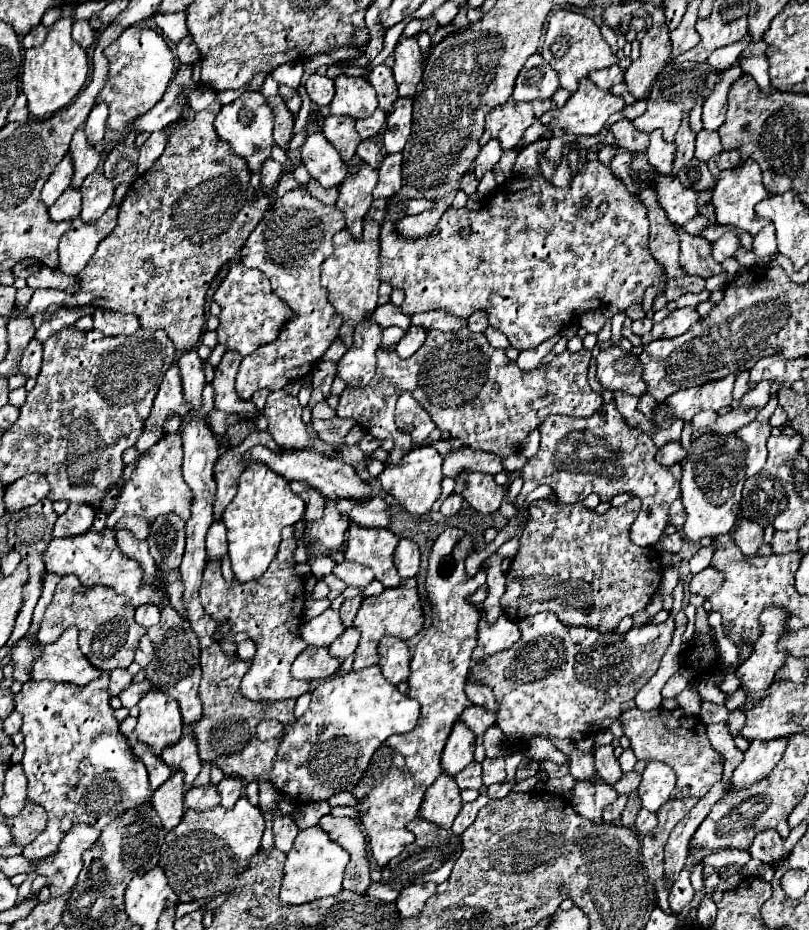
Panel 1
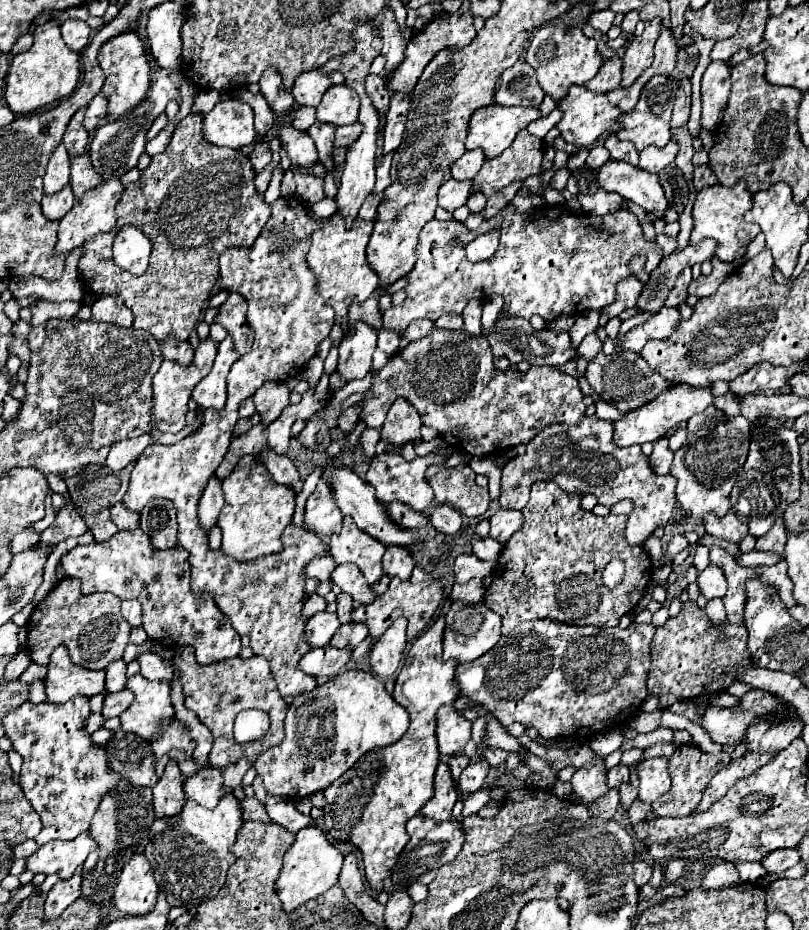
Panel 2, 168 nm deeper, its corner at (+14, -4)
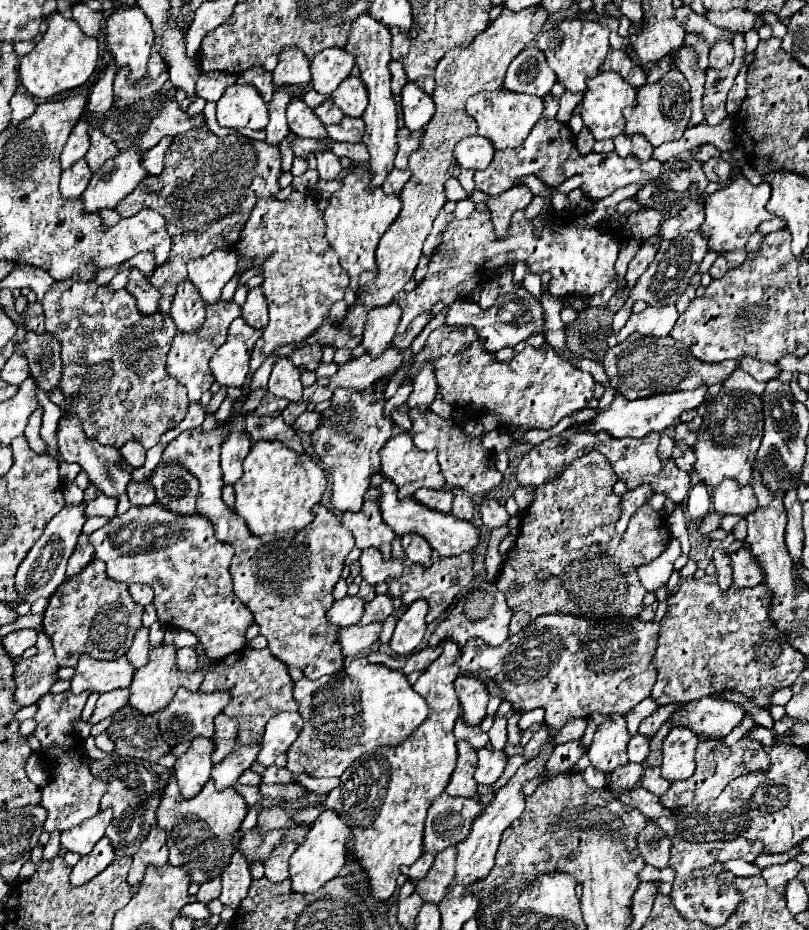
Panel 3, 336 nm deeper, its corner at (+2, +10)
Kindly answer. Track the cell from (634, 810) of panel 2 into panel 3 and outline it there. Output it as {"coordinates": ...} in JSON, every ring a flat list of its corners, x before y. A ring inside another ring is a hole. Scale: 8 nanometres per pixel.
{"coordinates":[[645,768,645,776,643,776,643,780,641,780,641,786,643,786,645,790,657,794,657,796,663,796,663,792,665,792,667,786,669,786,669,782,661,776,659,768]]}

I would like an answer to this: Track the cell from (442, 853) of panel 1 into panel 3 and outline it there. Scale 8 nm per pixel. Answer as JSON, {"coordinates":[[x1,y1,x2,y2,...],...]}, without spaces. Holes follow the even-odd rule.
{"coordinates":[[441,794,429,808,425,820,423,852,439,854,447,846,455,846,469,834,473,818,481,814,483,804,475,798,451,798]]}

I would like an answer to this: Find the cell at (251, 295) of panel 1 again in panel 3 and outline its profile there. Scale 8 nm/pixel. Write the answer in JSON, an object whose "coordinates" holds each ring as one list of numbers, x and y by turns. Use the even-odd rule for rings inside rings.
{"coordinates":[[251,288,249,294,247,294,247,302,245,306,241,308,241,316,243,320,255,328,255,330,263,330,267,326,267,302,265,302,265,296,261,292,261,288]]}

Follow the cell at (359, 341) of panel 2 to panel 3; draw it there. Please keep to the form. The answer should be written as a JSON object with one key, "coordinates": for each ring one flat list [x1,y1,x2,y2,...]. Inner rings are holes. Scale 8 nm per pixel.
{"coordinates":[[393,302,389,306,373,308,367,314,365,334,363,334,361,346,367,350,369,356,377,358,389,348,389,344,397,332,399,318,401,318,401,312,397,308,397,302]]}

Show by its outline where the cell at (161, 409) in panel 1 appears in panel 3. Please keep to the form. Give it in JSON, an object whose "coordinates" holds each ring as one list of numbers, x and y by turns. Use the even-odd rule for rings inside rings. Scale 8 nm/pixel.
{"coordinates":[[217,300,213,306,207,306,207,318,201,330,191,332,191,334,181,334,181,332,175,334,171,350,167,354,167,372,171,374,171,378,177,378,177,382,181,382,187,388,189,402,199,402,201,394,207,392,211,384,215,382,209,370,209,360,215,354,215,350,225,342,227,328,237,316,241,316,241,308,237,304]]}

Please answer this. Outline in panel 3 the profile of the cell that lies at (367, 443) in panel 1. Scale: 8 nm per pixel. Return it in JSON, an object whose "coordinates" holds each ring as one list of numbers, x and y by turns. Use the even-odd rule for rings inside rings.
{"coordinates":[[423,366,423,370,413,378,413,392,407,398,409,410,419,408,427,410,437,396,437,380,433,374,433,366]]}

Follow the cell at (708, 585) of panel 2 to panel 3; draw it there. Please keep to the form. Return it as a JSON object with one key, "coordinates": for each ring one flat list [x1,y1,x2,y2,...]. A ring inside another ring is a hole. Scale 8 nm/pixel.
{"coordinates":[[741,548,737,552,731,552,729,558,731,558,731,568,733,568,733,582,737,588,751,588,763,582,761,578,763,572,757,566,751,552]]}

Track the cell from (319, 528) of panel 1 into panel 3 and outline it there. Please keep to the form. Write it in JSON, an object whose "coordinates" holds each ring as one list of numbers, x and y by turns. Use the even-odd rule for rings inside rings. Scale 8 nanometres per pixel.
{"coordinates":[[377,382,369,390,337,390,331,408,323,412,321,428,311,434,313,448,331,474,331,504,339,512,357,512,369,488,369,476,379,472,379,450,393,432,393,422,383,418,383,386]]}

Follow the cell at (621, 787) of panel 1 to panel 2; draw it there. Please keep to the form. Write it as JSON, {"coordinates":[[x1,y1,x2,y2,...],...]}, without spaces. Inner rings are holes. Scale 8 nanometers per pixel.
{"coordinates":[[625,764,613,766,613,768,609,770,607,778,609,778,609,780,607,780,609,788,619,788,619,784,623,784,623,782,629,780,629,766,625,766]]}

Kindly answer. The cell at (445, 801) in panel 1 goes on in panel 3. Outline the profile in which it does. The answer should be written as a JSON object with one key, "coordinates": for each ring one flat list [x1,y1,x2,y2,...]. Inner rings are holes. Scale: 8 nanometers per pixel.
{"coordinates":[[457,742,459,758,457,766,453,770,453,776,445,788,445,794,449,796,475,796,477,794,477,782,473,780,473,772,477,766,477,752,469,746,469,742]]}

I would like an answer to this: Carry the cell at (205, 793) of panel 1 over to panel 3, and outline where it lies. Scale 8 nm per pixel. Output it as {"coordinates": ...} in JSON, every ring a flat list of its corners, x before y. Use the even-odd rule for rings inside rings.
{"coordinates":[[253,744,253,746,239,746,239,750,235,750,233,754,225,756,219,764,213,766,211,770,211,778,217,786,217,790,225,790,225,788,231,788,239,776,251,768,251,764,255,762,255,756,259,752,259,746]]}

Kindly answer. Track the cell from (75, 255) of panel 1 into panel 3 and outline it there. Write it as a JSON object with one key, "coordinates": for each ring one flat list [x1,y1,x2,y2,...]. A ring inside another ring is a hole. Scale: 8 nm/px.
{"coordinates":[[125,150,105,162,101,170,97,170,83,192,81,200,85,212,95,214,103,208,115,208,135,186,147,176,147,170,139,164,141,152,139,150]]}

